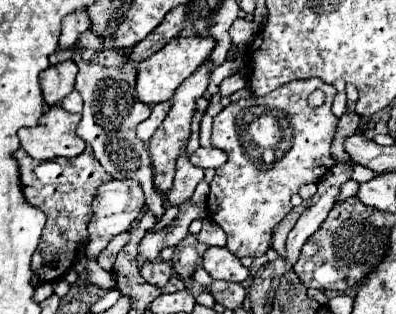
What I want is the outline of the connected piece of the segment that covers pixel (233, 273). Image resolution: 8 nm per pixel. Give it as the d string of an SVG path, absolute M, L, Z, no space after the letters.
M208 248L208 252L202 258L204 270L214 280L226 280L226 282L242 282L248 278L248 268L240 264L240 260L226 248Z

